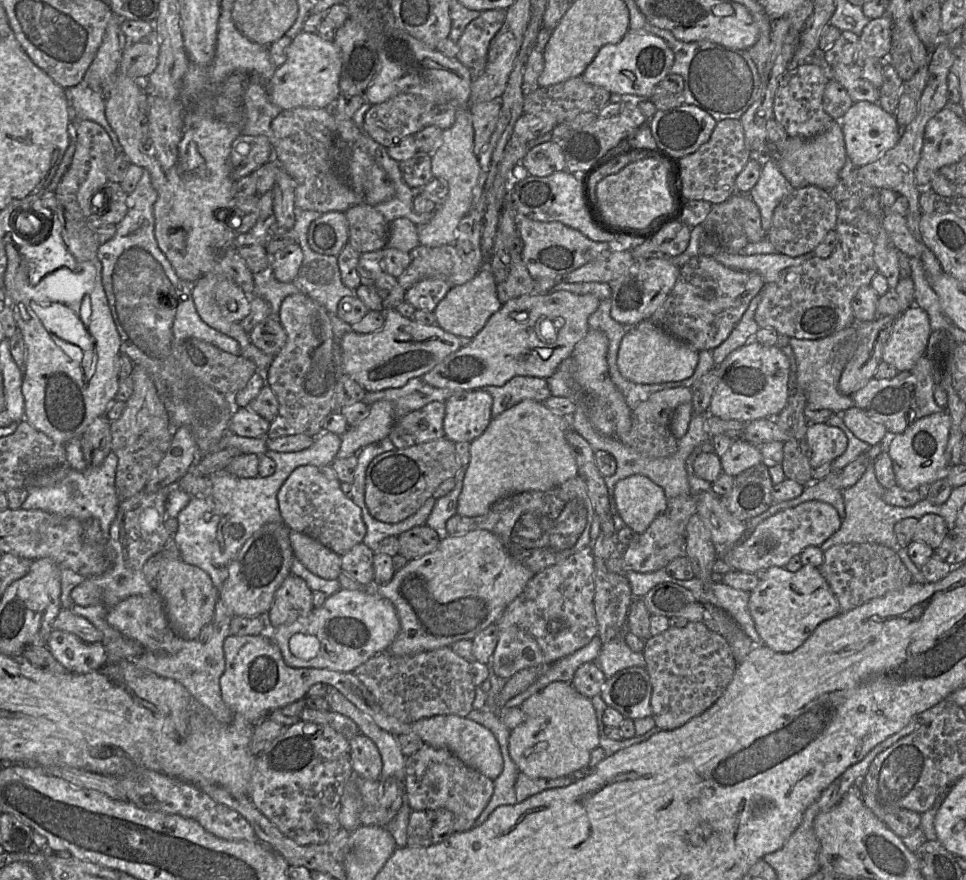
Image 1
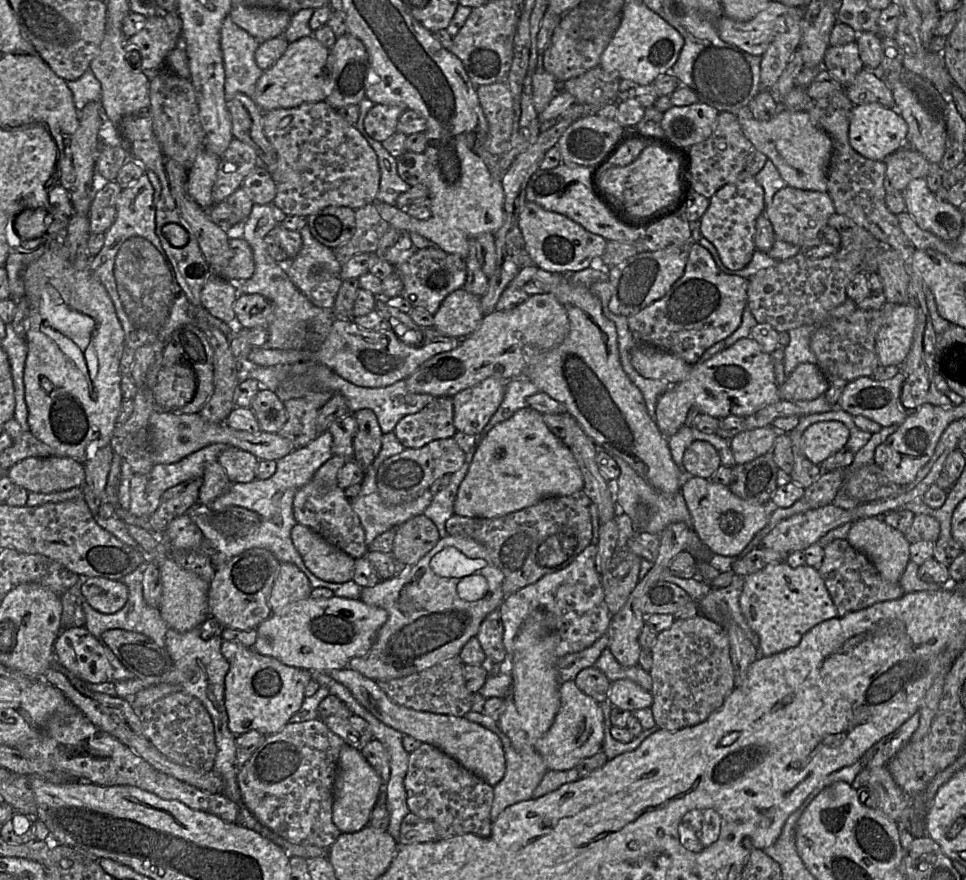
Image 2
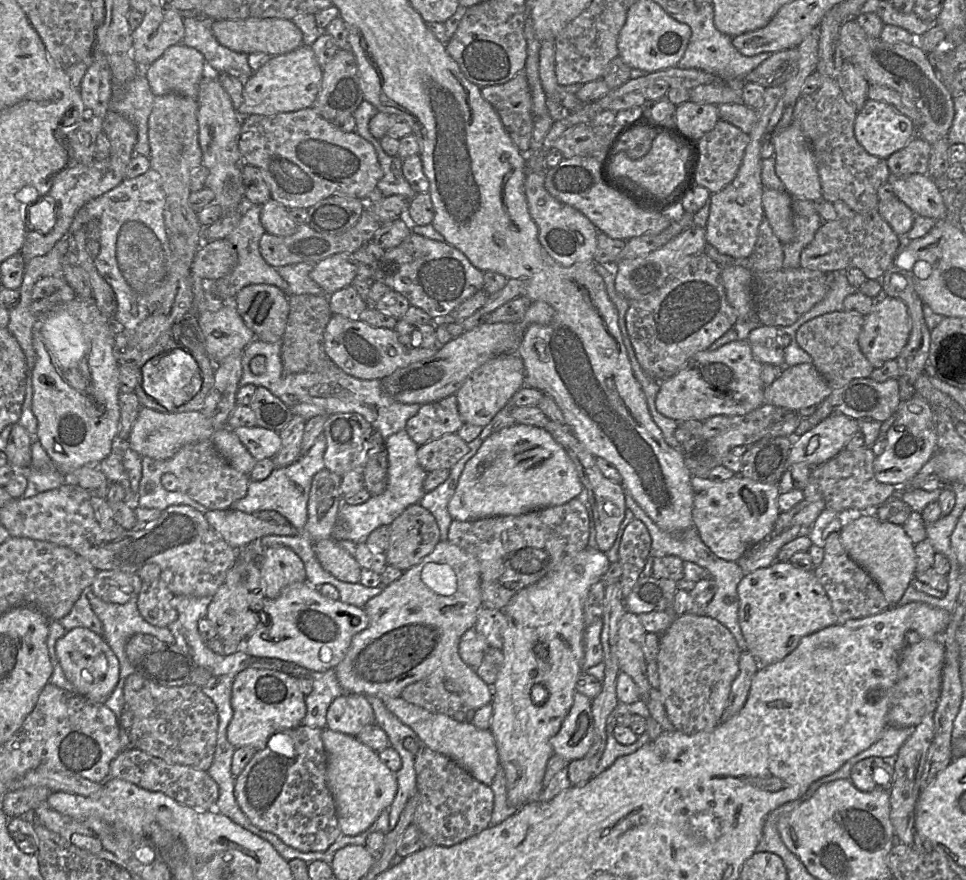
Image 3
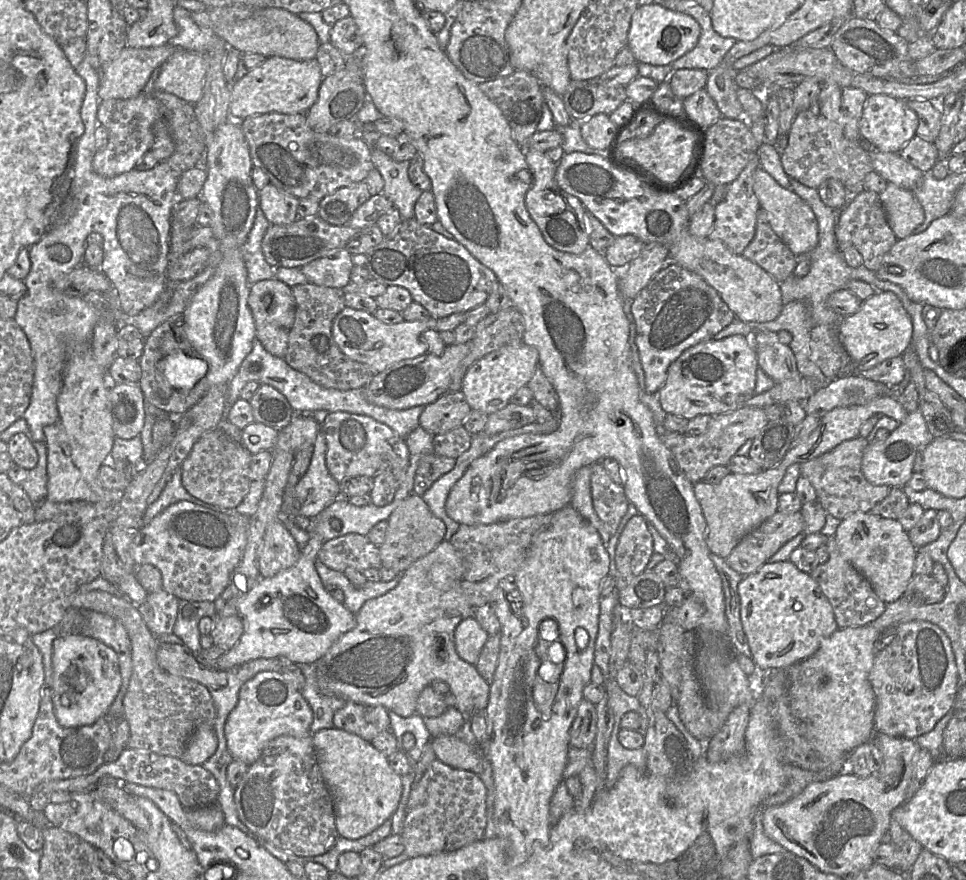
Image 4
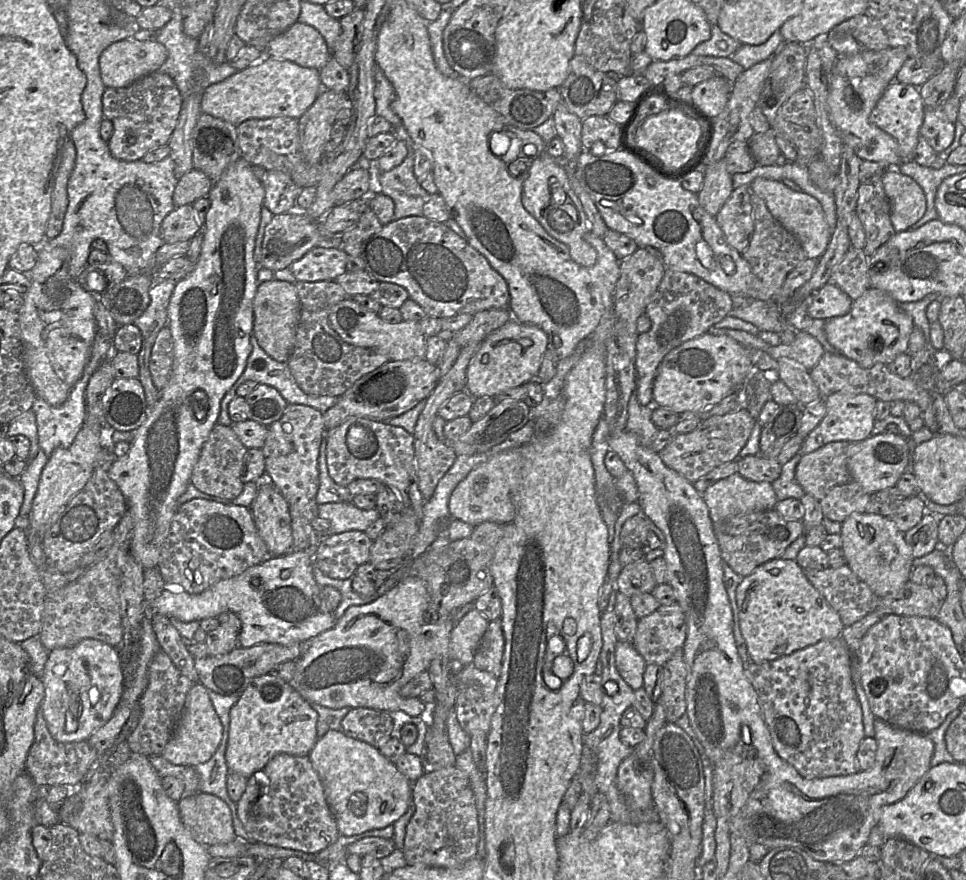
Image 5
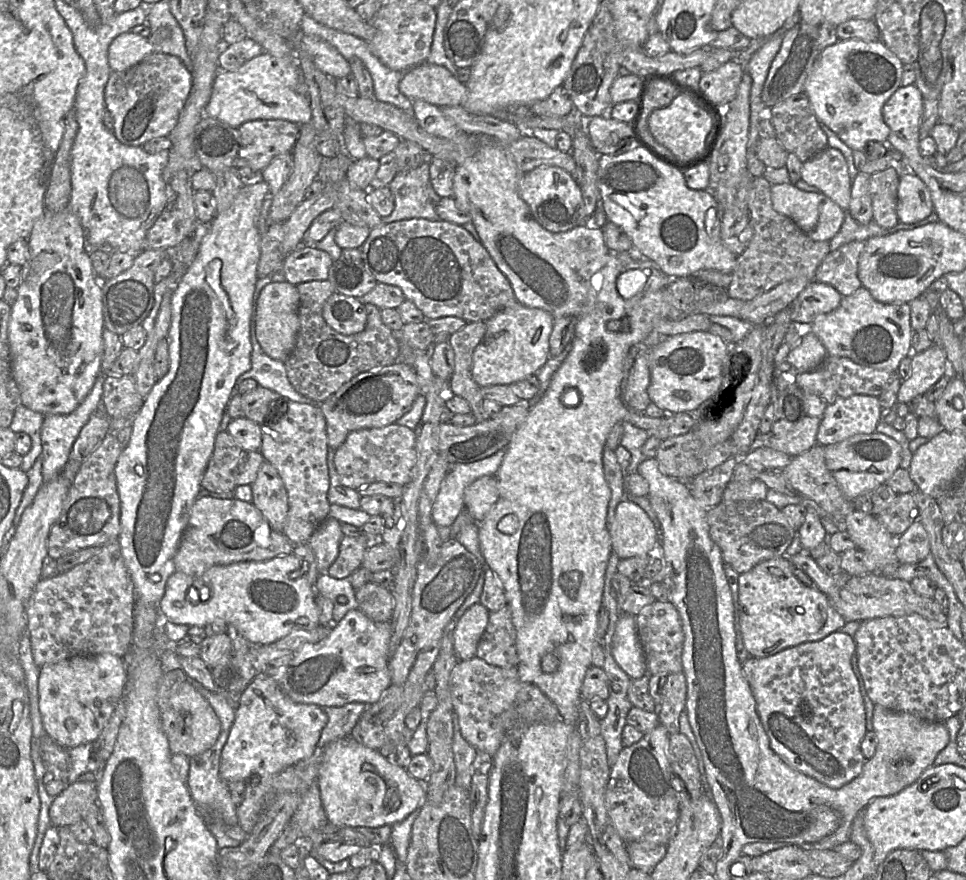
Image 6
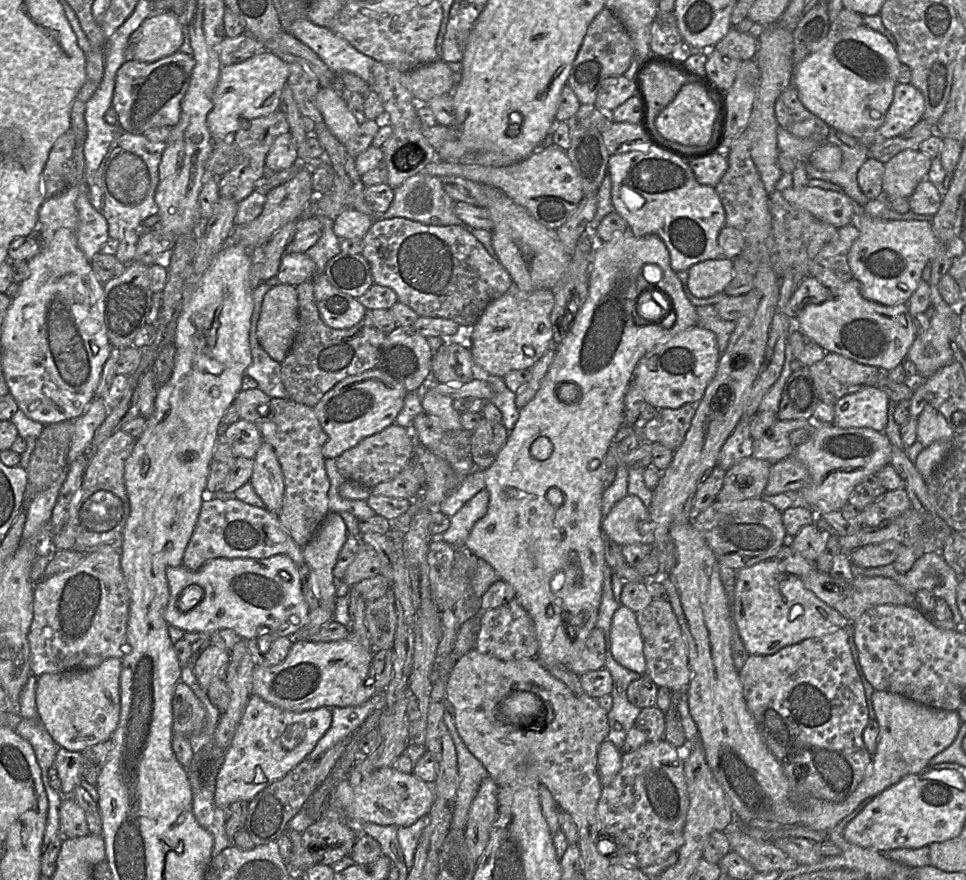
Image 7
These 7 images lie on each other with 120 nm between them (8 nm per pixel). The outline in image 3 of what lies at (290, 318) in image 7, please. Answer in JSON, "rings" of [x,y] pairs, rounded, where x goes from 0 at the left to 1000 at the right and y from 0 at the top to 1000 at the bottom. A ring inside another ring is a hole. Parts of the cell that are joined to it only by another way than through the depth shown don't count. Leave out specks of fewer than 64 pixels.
{"rings":[[[262,323],[244,334],[242,345],[253,367],[263,377],[264,385],[280,390],[292,386],[300,351],[299,338],[295,332],[283,324]]]}

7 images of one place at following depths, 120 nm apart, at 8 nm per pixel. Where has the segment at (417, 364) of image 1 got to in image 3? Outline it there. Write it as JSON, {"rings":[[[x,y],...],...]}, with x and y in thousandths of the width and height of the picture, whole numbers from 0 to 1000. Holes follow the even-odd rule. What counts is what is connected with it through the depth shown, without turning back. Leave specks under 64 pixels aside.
{"rings":[[[344,358],[335,377],[336,400],[343,409],[358,425],[377,432],[396,431],[413,418],[448,405],[457,393],[459,392],[452,391],[444,395],[421,394],[413,388],[412,380],[408,374],[386,372],[374,364],[363,364],[354,358]]]}

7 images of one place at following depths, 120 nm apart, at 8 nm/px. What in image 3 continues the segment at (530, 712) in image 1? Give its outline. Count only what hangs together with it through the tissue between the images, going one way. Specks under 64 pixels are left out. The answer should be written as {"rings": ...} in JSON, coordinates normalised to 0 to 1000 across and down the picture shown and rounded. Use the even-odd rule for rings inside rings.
{"rings":[[[596,785],[593,801],[584,817],[579,832],[570,839],[569,845],[576,858],[588,866],[606,861],[615,843],[615,817],[613,811],[613,795]]]}

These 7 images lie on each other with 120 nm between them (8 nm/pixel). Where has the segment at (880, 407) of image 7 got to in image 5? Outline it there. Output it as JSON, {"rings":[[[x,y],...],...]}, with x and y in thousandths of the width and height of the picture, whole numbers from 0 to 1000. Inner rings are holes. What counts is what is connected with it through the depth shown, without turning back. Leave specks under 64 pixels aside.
{"rings":[[[863,447],[854,452],[855,472],[833,498],[828,516],[836,516],[860,502],[888,502],[902,495],[908,453],[899,448]]]}

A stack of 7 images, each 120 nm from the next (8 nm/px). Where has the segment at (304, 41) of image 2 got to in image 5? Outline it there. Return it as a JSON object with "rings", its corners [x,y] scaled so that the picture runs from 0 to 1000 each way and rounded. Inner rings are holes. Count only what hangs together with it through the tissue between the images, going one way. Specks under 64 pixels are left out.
{"rings":[[[273,64],[257,77],[218,94],[211,103],[208,125],[243,143],[258,135],[310,135],[324,119],[333,101],[330,78],[312,75],[301,68]]]}

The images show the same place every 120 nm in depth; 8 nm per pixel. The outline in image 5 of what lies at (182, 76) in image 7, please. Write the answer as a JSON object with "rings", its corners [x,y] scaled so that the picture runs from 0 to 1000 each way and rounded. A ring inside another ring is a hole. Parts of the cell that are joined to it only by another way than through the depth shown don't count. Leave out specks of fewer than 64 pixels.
{"rings":[[[157,82],[131,99],[109,100],[107,133],[117,141],[112,161],[115,176],[127,183],[146,182],[151,174],[174,165],[188,123],[189,110],[180,91],[172,83]]]}

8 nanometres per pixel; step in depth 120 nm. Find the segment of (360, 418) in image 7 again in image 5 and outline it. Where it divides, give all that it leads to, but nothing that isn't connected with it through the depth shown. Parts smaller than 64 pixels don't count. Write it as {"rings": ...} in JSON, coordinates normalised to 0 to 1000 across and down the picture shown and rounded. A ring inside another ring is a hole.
{"rings":[[[441,408],[402,410],[391,419],[370,432],[350,451],[350,457],[334,469],[336,492],[362,474],[378,474],[401,480],[429,464],[442,453],[454,434],[454,422]]]}

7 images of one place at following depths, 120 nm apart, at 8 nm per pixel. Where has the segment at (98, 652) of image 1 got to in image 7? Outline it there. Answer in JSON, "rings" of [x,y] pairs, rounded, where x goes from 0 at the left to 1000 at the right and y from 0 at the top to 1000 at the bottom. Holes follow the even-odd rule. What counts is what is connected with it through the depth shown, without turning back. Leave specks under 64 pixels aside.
{"rings":[[[111,748],[95,760],[78,760],[63,765],[48,765],[38,769],[37,803],[41,819],[61,849],[86,855],[91,849],[112,842],[118,834],[124,815],[124,766],[126,751]]]}

